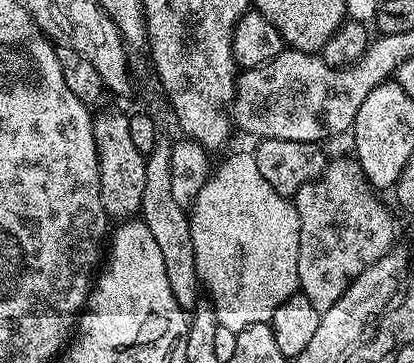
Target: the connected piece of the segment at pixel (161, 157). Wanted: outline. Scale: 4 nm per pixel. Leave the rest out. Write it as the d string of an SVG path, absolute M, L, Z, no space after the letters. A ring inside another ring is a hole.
M159 142L157 149L146 160L144 197L142 198L140 218L143 223L148 225L148 229L152 229L152 238L156 240L156 245L164 257L164 273L168 273L168 285L172 288L172 297L176 297L176 301L183 311L190 313L200 301L200 280L196 269L196 253L192 241L190 216L187 208L178 204L175 195L172 194L170 148L169 142Z

